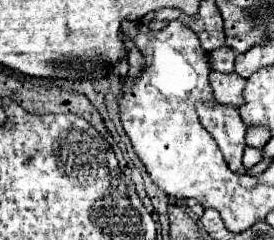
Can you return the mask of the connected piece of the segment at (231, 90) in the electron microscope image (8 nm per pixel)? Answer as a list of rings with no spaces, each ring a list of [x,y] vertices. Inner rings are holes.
[[[211,70],[210,86],[214,90],[218,104],[234,106],[234,108],[240,108],[244,104],[242,92],[244,92],[244,86],[246,86],[246,78],[240,78],[237,73],[225,74]]]

